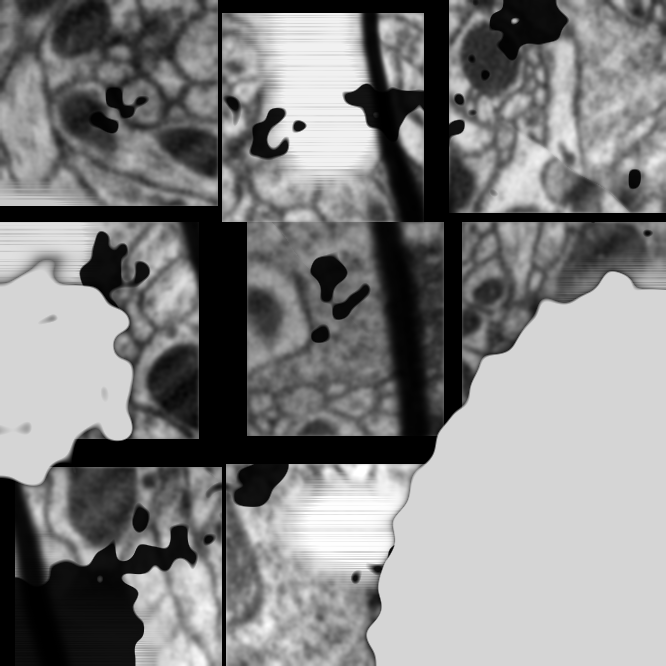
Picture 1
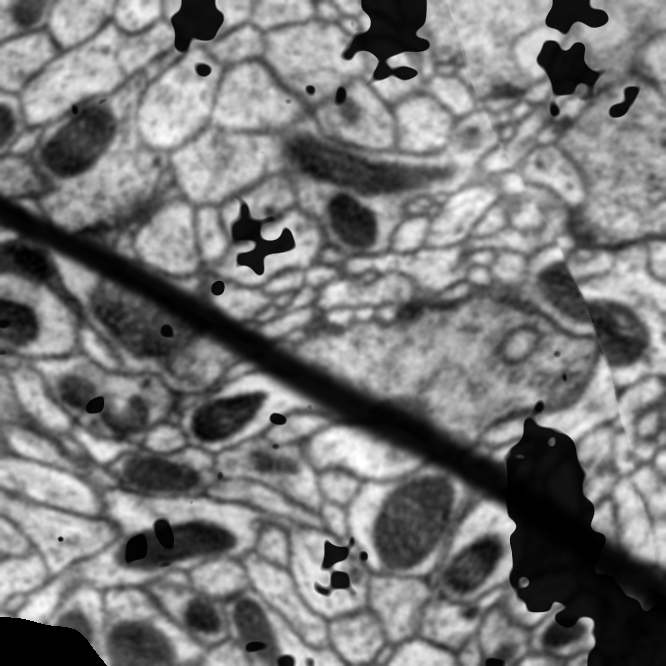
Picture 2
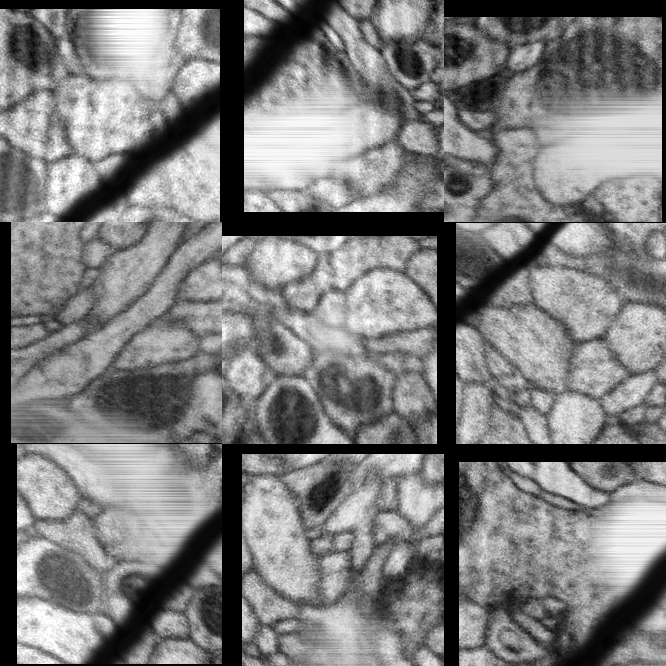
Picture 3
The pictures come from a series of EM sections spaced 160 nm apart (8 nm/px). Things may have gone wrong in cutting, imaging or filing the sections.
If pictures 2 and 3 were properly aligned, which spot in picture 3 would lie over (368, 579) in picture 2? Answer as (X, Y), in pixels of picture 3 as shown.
(39, 510)

